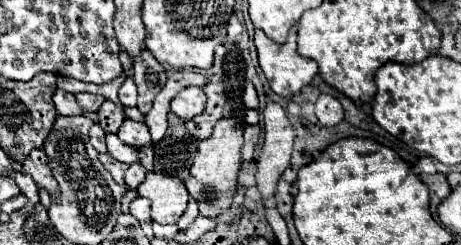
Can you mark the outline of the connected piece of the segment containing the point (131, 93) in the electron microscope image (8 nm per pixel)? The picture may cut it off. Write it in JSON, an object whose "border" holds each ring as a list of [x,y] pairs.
{"border":[[[126,78],[118,90],[118,98],[124,106],[136,106],[136,84],[132,78]]]}

